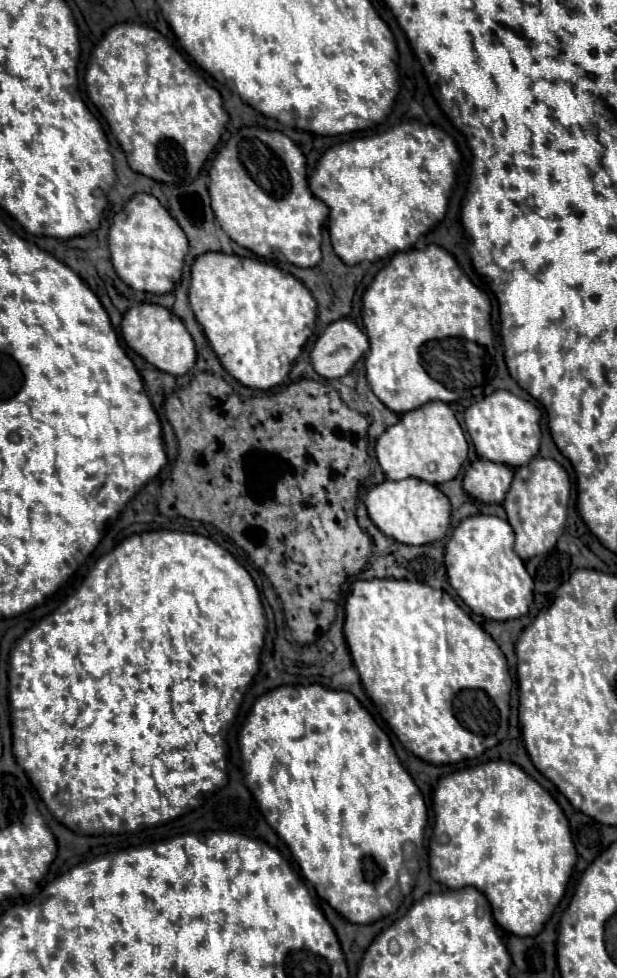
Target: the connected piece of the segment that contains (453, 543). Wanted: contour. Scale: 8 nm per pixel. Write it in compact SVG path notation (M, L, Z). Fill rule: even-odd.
M469 516L465 518L453 532L451 540L447 542L445 548L445 568L447 568L447 578L457 596L473 610L473 614L479 614L487 620L513 620L521 618L529 612L529 604L533 602L533 578L525 570L523 560L515 554L513 550L513 528L509 526L507 520L501 520L497 516Z

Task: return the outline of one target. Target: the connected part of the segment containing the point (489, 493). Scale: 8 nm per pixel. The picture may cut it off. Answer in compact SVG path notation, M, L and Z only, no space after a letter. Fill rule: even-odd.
M475 460L463 478L463 488L469 496L485 504L501 504L513 480L513 468L489 460Z

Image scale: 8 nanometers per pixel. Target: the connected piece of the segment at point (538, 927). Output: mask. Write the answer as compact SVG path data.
M497 760L441 778L433 794L433 810L435 830L429 852L431 876L453 890L463 886L475 886L481 890L489 898L493 918L503 930L515 936L539 934L563 898L577 860L569 834L569 822L551 794L519 766Z

